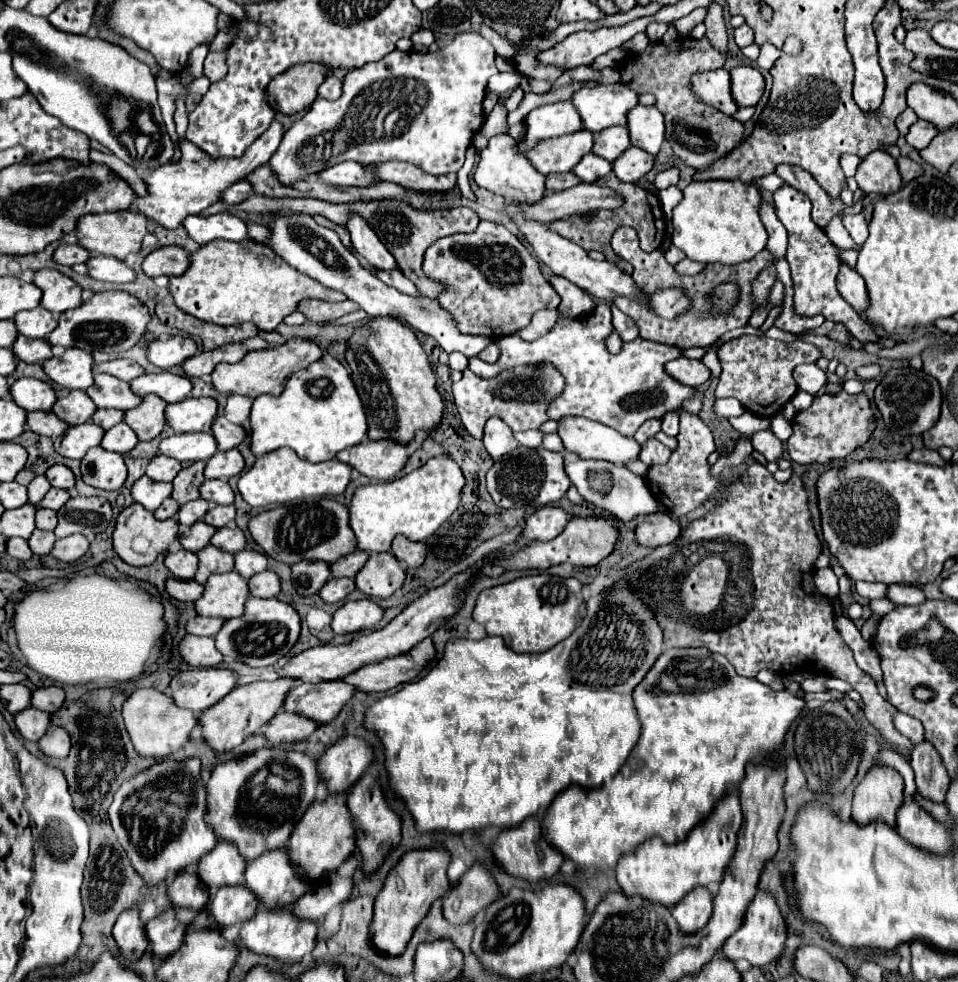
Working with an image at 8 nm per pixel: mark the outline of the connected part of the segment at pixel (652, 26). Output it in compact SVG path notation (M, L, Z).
M652 22L646 28L646 35L651 41L660 41L667 31L669 23Z

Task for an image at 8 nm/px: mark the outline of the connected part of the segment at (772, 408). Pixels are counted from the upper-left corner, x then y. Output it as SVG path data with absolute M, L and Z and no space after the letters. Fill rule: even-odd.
M741 335L731 339L719 347L721 359L721 377L717 383L717 397L735 397L743 403L743 407L759 417L777 415L783 405L795 395L797 383L791 373L801 363L815 363L821 357L821 351L805 341L795 341L791 347L783 341L757 337L757 335Z

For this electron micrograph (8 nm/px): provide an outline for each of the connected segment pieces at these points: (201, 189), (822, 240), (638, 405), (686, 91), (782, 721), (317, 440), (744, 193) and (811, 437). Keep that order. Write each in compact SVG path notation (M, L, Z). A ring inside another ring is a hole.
M187 91L179 99L177 111L175 111L175 123L177 123L181 159L177 163L169 163L169 165L159 167L149 177L143 177L143 181L147 183L149 195L147 197L139 197L133 203L139 213L143 213L147 219L163 225L165 229L177 229L183 223L185 217L197 215L203 209L207 209L209 205L221 201L223 191L227 187L231 187L231 183L237 183L239 179L245 179L251 171L255 171L255 167L261 167L261 165L269 163L271 155L277 151L277 147L281 143L281 137L283 137L281 123L273 121L271 127L243 153L243 157L235 157L235 159L211 159L211 155L199 151L189 139L185 139L185 131L187 131L185 97L187 97Z
M783 183L783 187L779 187L773 193L773 197L775 197L775 213L789 233L789 247L785 259L791 267L791 277L795 283L795 311L801 315L821 313L825 319L833 323L843 323L861 343L879 341L879 335L875 333L873 325L867 325L867 321L839 295L835 277L841 265L841 257L837 253L837 247L827 239L825 231L813 223L811 201L807 199L807 195Z
M601 303L587 317L559 319L555 329L541 339L525 341L519 335L505 335L497 339L501 357L495 363L485 363L475 356L469 359L469 369L483 379L493 379L503 371L515 369L517 365L551 363L565 377L565 389L553 399L553 403L549 403L549 419L557 421L565 415L583 415L613 427L625 437L633 437L647 419L661 419L665 413L679 409L683 401L697 393L697 389L671 379L665 371L667 361L683 355L681 347L637 337L635 341L623 341L621 351L613 355L605 345L611 333L611 309L607 303Z
M677 39L671 49L665 49L661 43L657 43L653 47L647 47L645 53L619 63L623 83L631 85L637 93L655 95L655 107L665 117L665 137L671 143L675 157L697 171L703 171L715 163L715 159L729 155L735 147L739 147L745 133L743 123L723 115L721 111L715 111L701 99L695 99L695 93L691 91L691 75L707 69L719 69L723 63L723 55L715 51L707 39Z
M665 649L661 653L661 657L657 659L657 663L653 665L653 669L637 685L637 691L633 691L633 699L635 699L635 709L637 709L637 715L639 715L639 721L641 721L643 731L641 731L639 743L629 753L625 765L619 769L619 773L613 779L609 779L607 783L603 783L597 789L585 789L585 787L579 787L579 785L571 785L567 791L561 791L553 799L549 811L547 811L545 819L543 819L543 835L545 835L545 839L555 849L559 849L567 859L573 859L577 863L577 867L583 869L583 871L589 869L589 867L599 867L599 869L615 867L621 855L635 851L635 847L639 847L639 843L651 839L653 835L655 837L661 837L665 843L679 843L679 841L683 841L687 837L687 833L695 825L699 825L715 809L715 803L719 803L719 799L723 799L723 795L727 795L729 791L733 791L741 783L741 779L745 775L745 767L749 763L765 765L769 761L769 755L773 751L777 751L785 743L785 735L787 735L791 723L805 709L803 697L793 695L789 691L773 691L771 687L759 683L757 679L741 677L741 675L737 675L735 667L731 667L731 663L723 655L711 653L707 649Z
M325 353L307 369L297 371L281 395L261 395L255 399L251 431L251 449L255 455L291 447L301 459L319 463L335 459L345 447L361 443L367 435L367 415L347 369Z
M693 181L683 189L683 199L673 209L673 245L701 263L737 265L753 259L767 243L759 207L761 193L755 185L743 181Z
M845 389L839 393L821 393L811 407L799 411L793 419L793 435L787 439L787 453L795 463L831 463L833 459L845 459L851 451L861 447L873 433L875 421L869 399L865 393L849 395Z

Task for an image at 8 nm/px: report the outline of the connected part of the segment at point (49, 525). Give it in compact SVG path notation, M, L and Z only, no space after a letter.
M37 507L37 529L53 531L57 525L57 513L45 507Z

